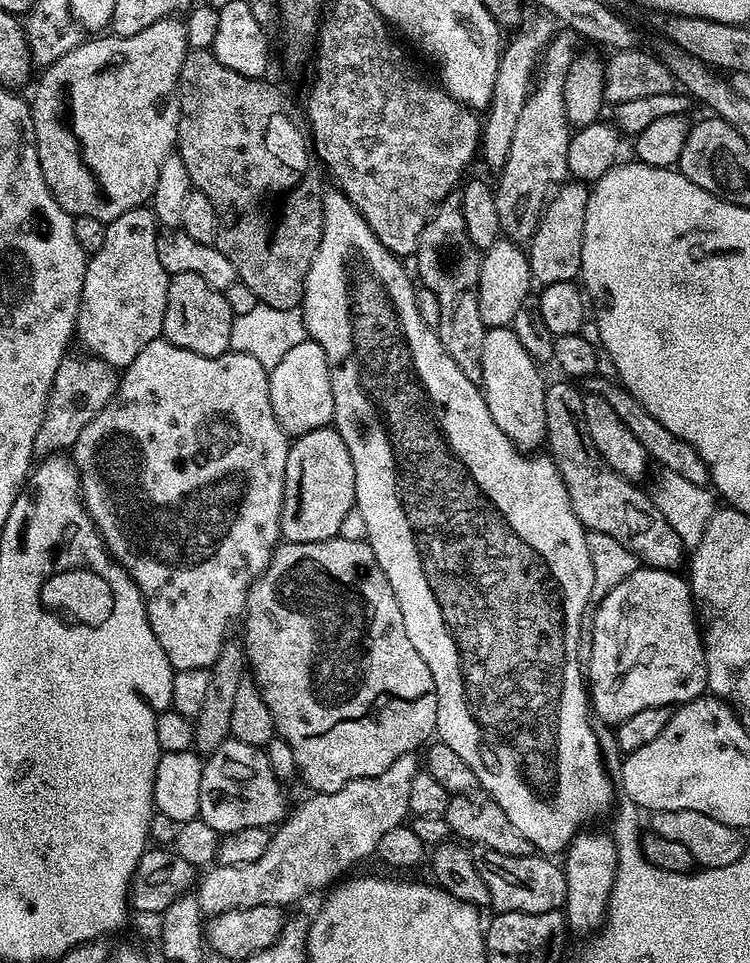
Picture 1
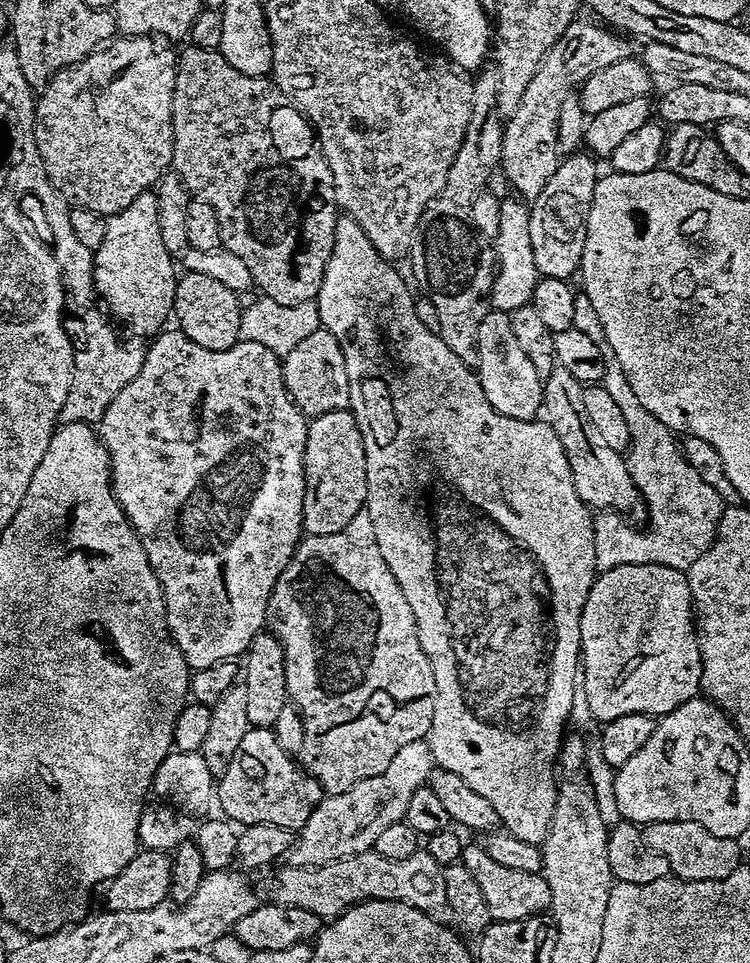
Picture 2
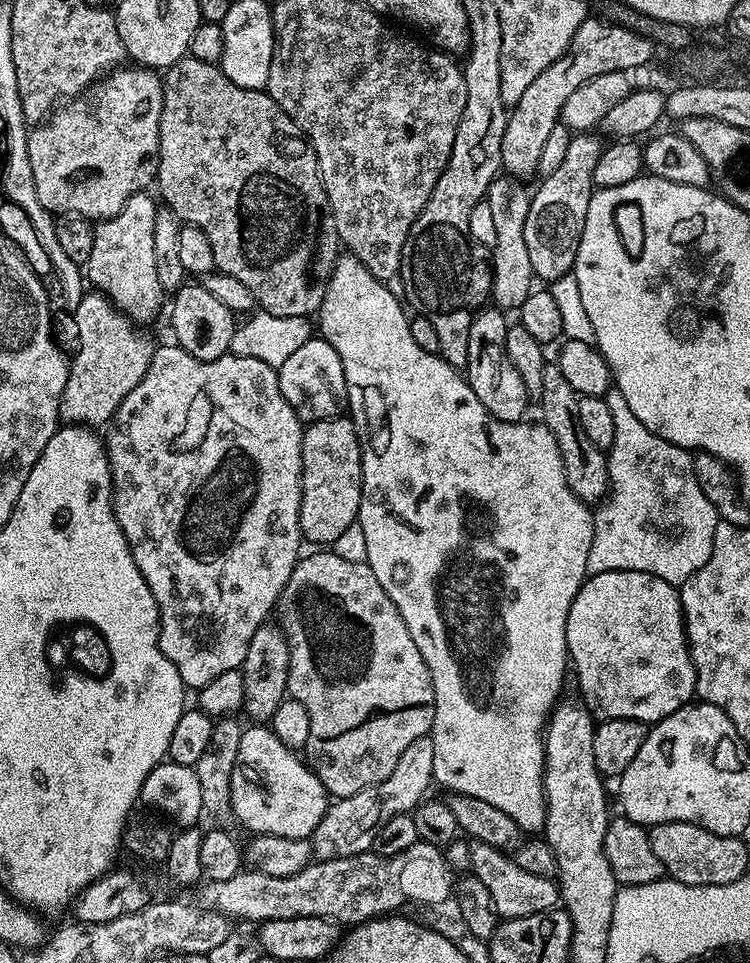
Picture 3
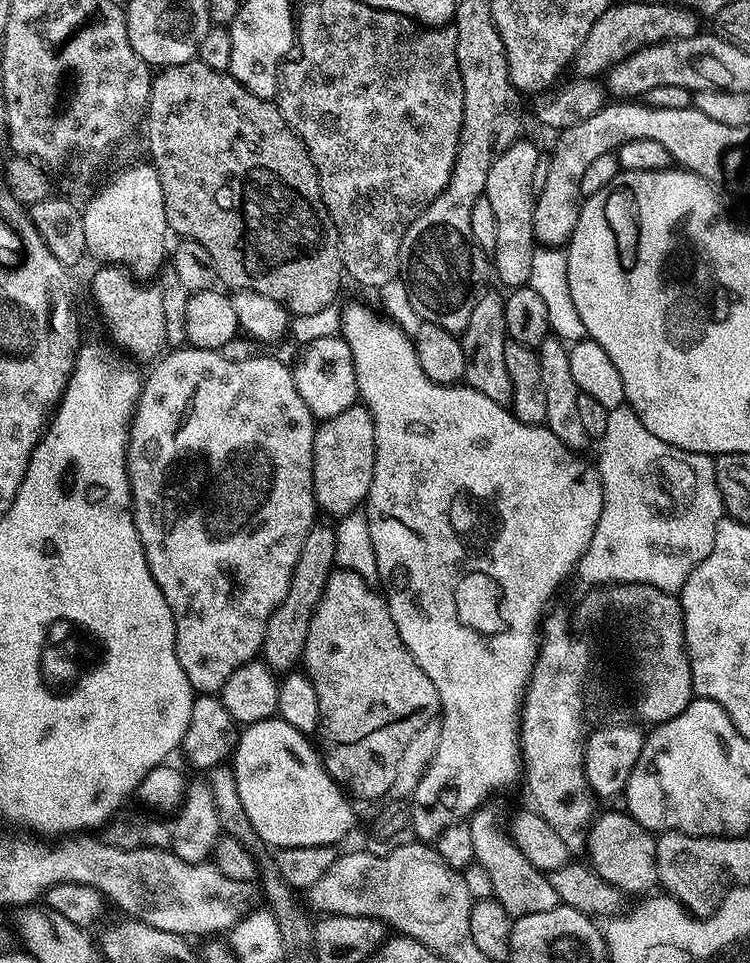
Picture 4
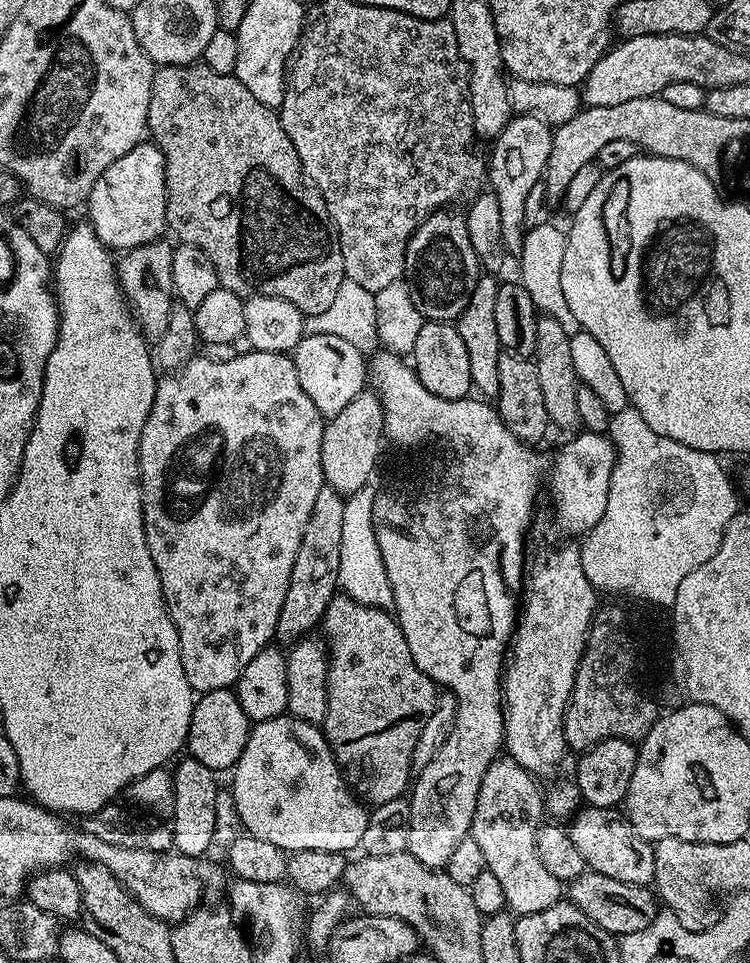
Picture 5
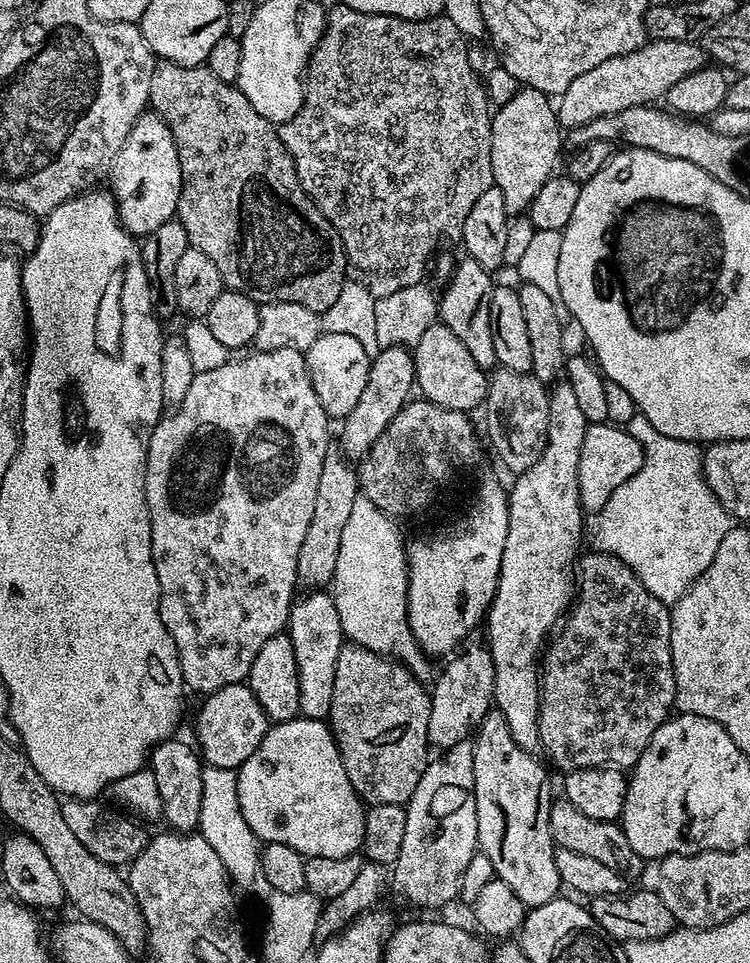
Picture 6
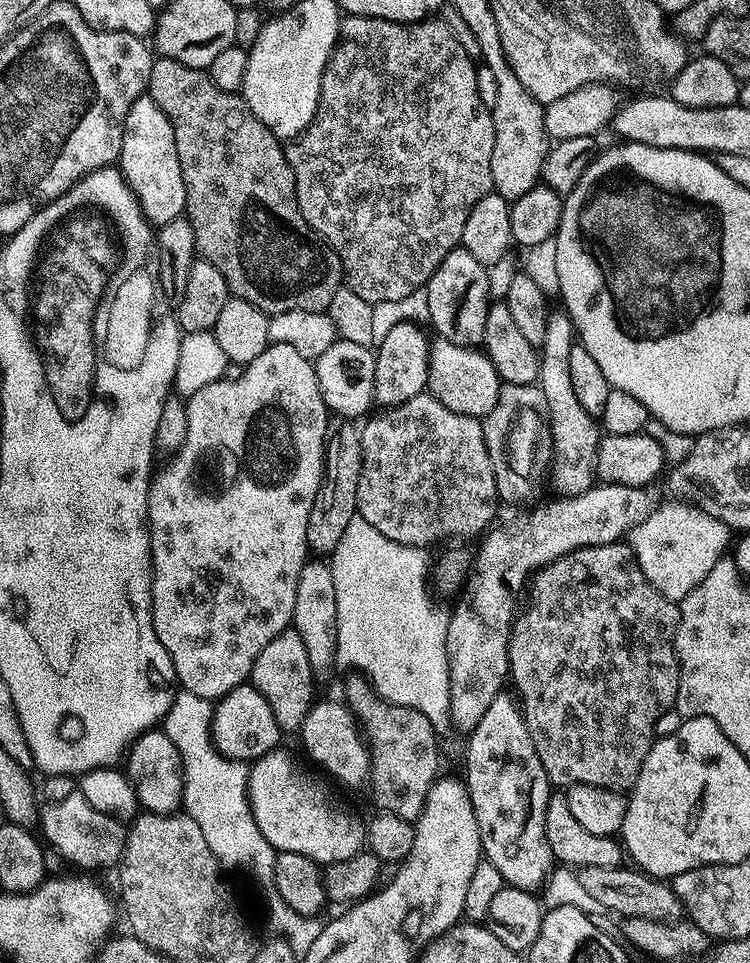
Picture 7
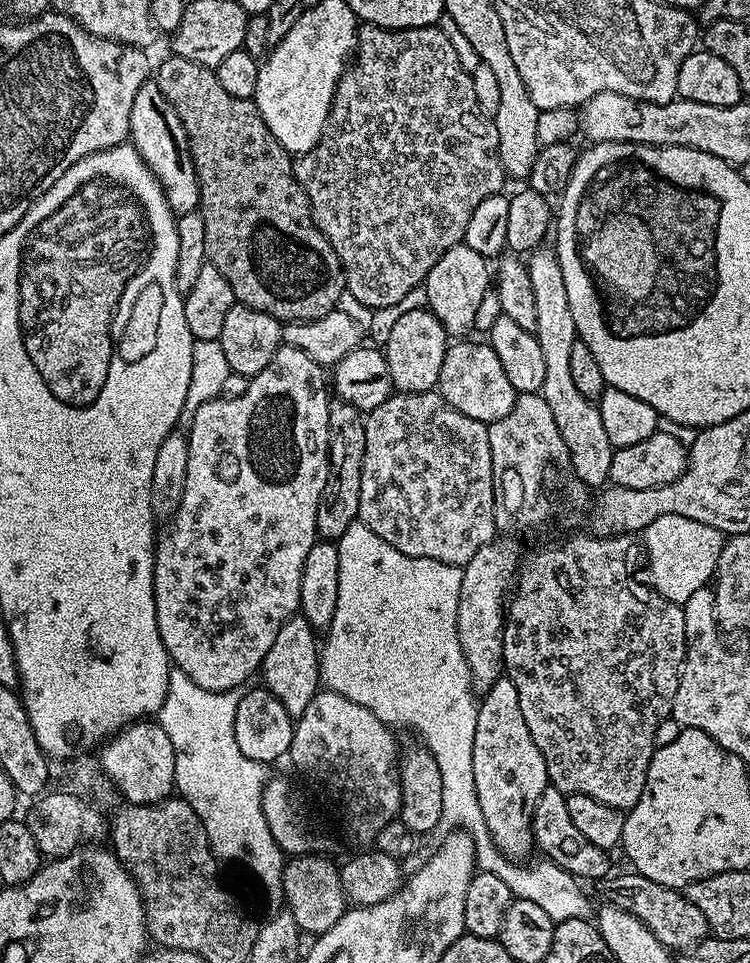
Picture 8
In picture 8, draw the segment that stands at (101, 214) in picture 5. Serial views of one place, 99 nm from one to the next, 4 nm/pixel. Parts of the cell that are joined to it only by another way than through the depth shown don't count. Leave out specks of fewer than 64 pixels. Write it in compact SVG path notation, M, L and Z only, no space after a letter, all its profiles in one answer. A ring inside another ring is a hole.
M154 82L146 83L138 94L134 94L134 110L130 110L128 119L130 143L136 147L143 158L144 165L156 175L156 181L162 186L164 197L173 213L181 216L187 212L197 211L200 207L200 187L196 171L192 165L192 157L187 151L176 145L186 141L186 130L170 102L166 102L166 94L158 90Z

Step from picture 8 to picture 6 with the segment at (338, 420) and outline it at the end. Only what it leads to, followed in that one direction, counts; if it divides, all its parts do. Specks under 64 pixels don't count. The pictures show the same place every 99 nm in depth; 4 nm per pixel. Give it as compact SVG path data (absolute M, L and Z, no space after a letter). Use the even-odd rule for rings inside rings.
M330 446L322 462L322 475L318 477L318 495L314 497L314 514L306 538L302 538L302 550L298 550L297 581L305 589L320 590L331 585L334 566L338 566L338 546L342 546L342 529L350 518L354 498L361 495L358 472L339 447Z

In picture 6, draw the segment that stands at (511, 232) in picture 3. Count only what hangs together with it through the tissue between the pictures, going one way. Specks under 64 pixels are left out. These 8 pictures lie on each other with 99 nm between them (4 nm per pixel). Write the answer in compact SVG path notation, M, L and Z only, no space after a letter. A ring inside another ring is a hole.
M521 87L508 102L492 112L492 183L502 190L502 202L506 202L508 213L527 213L534 194L538 194L538 190L542 190L542 186L557 171L560 140L562 144L562 127L557 120L557 109L543 92Z

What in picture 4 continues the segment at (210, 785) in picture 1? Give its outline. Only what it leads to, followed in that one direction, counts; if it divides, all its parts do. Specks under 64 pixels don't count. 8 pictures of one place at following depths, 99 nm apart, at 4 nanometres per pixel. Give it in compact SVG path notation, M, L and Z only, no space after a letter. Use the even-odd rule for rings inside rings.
M273 718L271 720L259 720L253 724L247 725L246 730L241 731L238 736L238 743L234 753L234 767L236 770L236 781L238 782L238 794L242 797L242 806L246 809L246 815L249 816L250 822L254 825L254 830L258 830L258 838L262 838L268 843L269 849L279 850L281 848L293 848L294 846L318 846L319 844L339 845L339 840L347 834L355 822L356 816L352 813L353 801L349 799L343 788L332 779L332 775L324 768L324 761L321 753L314 747L307 735L298 730L294 730L294 726L290 726L285 720Z

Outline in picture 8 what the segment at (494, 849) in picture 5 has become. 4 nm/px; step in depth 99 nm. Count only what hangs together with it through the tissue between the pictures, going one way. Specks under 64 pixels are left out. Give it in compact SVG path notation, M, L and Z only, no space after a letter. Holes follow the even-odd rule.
M506 678L496 680L494 686L483 693L476 709L474 790L478 794L486 830L503 856L517 862L531 857L528 855L534 852L532 819L536 803L549 786L542 750L534 746L526 718L522 718L522 706L518 706L518 690L514 690L514 682Z

